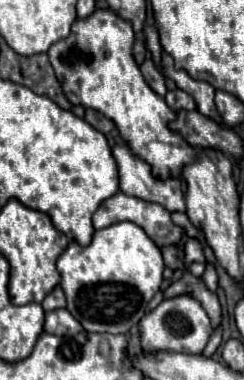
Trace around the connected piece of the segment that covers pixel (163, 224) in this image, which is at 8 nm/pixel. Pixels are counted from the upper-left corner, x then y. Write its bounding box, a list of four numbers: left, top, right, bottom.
[92,192,184,248]

